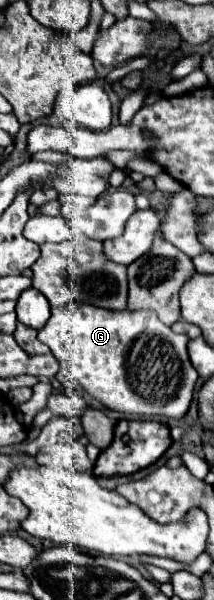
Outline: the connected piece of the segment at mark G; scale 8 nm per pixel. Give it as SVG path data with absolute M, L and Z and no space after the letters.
M68 303L64 307L52 307L52 317L48 325L38 331L38 339L50 347L60 365L68 367L70 379L80 383L86 393L108 409L138 415L168 415L176 419L182 419L188 411L198 381L198 373L186 353L188 337L176 335L154 311L110 311L88 303Z

